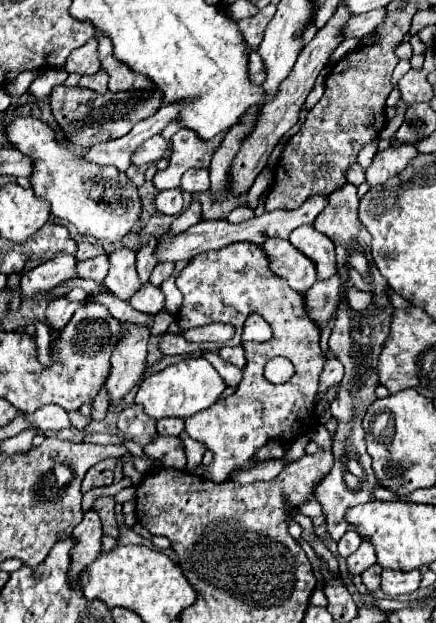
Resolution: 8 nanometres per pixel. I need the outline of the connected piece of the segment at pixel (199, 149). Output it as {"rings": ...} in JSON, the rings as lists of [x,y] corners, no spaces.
{"rings":[[[179,129],[171,139],[169,167],[155,173],[153,185],[159,191],[175,189],[187,169],[207,169],[213,157],[213,147],[217,147],[217,139],[213,139],[213,143],[205,143],[197,139],[193,131]]]}

